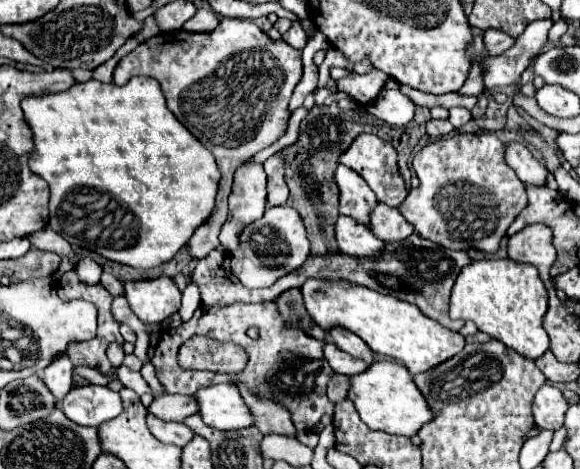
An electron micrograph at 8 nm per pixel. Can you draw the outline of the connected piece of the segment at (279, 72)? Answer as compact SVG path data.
M223 18L213 32L195 34L187 30L177 30L177 32L163 32L159 36L153 36L151 40L141 42L133 52L121 58L119 66L113 72L113 82L117 86L123 86L133 76L155 78L161 84L161 90L167 98L167 108L207 150L211 150L211 154L217 160L221 180L219 180L215 208L209 220L203 226L199 226L189 240L189 252L195 258L203 258L219 246L217 236L219 236L221 224L225 224L227 220L227 198L231 192L235 170L247 158L271 146L287 132L287 124L291 118L289 100L295 90L295 84L299 84L299 76L303 76L301 52L295 52L295 48L291 48L285 40L277 40L277 42L271 40L251 20Z

